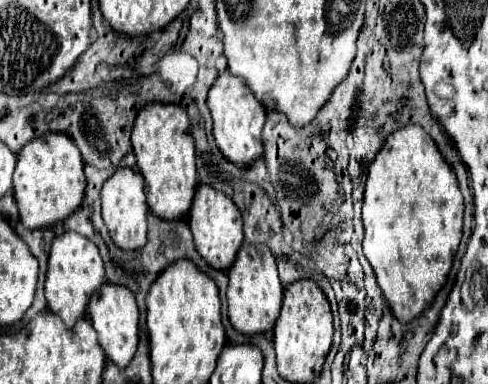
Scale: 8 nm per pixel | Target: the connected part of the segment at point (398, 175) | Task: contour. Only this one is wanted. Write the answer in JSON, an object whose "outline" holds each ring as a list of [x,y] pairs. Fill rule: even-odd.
{"outline":[[[406,125],[394,131],[386,139],[382,151],[376,153],[368,167],[362,223],[364,223],[364,255],[370,261],[382,295],[388,301],[390,311],[400,321],[412,321],[434,299],[440,287],[446,283],[446,275],[452,267],[454,253],[462,237],[462,193],[454,169],[446,163],[438,151],[434,139],[426,135],[420,125]]]}

